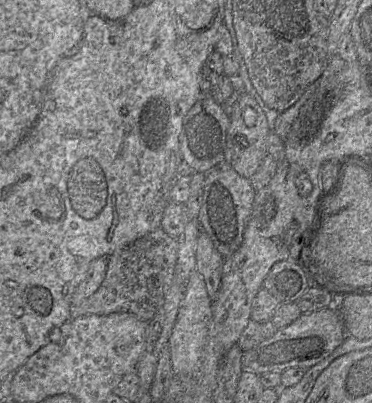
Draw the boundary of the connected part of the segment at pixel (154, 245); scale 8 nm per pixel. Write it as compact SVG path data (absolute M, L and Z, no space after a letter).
M161 227L136 239L108 257L106 275L98 290L78 307L70 304L71 319L125 312L149 322L162 307L165 294L175 280L176 261L177 240Z

